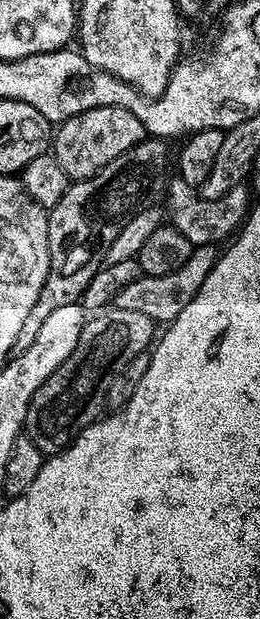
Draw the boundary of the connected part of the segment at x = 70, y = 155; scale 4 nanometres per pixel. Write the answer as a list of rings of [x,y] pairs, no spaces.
[[[100,106],[76,114],[57,125],[52,136],[52,155],[56,158],[56,162],[60,162],[64,174],[70,181],[87,180],[95,176],[104,166],[108,166],[108,162],[132,150],[132,146],[147,139],[147,136],[136,114],[117,106]]]

